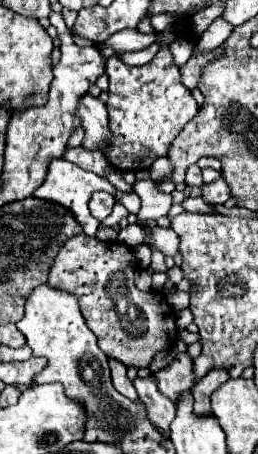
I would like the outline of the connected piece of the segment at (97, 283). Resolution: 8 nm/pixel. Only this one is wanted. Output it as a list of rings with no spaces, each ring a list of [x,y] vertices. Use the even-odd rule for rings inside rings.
[[[81,233],[59,249],[47,285],[77,295],[87,327],[97,335],[99,347],[109,359],[117,359],[125,367],[141,369],[151,367],[161,349],[173,347],[173,341],[177,341],[177,327],[173,309],[165,301],[163,293],[139,291],[135,287],[135,269],[137,259],[129,247],[117,241],[89,239]]]

